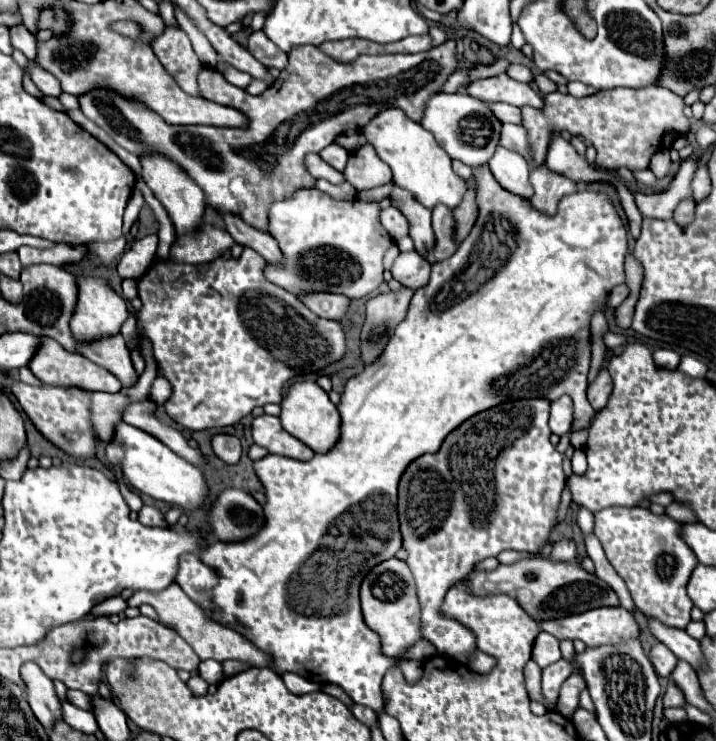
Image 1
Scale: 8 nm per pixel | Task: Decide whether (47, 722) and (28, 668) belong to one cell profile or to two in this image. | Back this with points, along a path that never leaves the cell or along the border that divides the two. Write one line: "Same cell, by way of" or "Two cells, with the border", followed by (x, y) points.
Same cell, by way of (44, 712)

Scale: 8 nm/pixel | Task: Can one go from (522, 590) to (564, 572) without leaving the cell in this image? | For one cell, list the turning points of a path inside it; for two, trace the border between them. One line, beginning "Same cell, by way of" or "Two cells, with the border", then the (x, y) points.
Same cell, by way of (528, 587)

